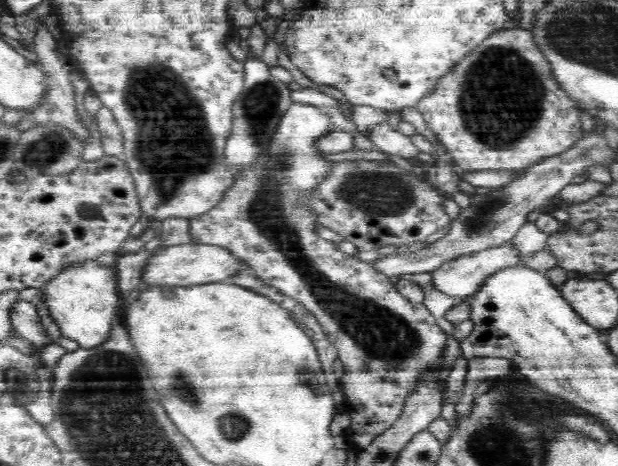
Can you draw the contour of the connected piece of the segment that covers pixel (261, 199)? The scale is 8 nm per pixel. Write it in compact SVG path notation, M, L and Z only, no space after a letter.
M292 102L288 109L280 116L275 128L269 135L265 146L249 161L240 166L240 171L233 175L232 181L228 187L224 190L221 198L204 213L196 214L188 218L188 235L192 242L197 244L214 244L224 246L232 253L238 254L242 258L248 260L250 264L250 270L253 275L258 279L264 281L266 285L274 287L276 291L284 293L286 297L292 297L294 301L297 301L300 305L303 305L314 316L317 323L321 327L321 331L326 336L328 343L332 345L333 349L338 355L338 361L342 361L342 369L344 369L344 375L340 379L339 387L342 389L342 395L344 395L345 404L348 405L349 411L346 411L346 415L350 417L350 426L344 429L343 437L349 443L352 448L363 449L367 445L370 445L376 437L379 437L388 427L391 427L392 423L396 421L398 414L404 405L404 397L408 395L410 388L414 387L414 381L426 373L428 367L432 365L440 365L442 362L442 351L445 347L446 335L441 330L440 326L436 325L434 316L429 312L427 307L418 301L418 303L412 303L410 299L407 299L398 292L398 289L394 286L395 279L388 274L382 272L376 264L362 260L358 256L344 252L338 248L338 244L333 241L322 238L316 229L320 226L318 221L318 214L316 210L312 208L312 195L314 191L320 187L320 183L324 183L326 179L333 173L335 169L334 165L338 158L333 155L329 155L324 150L318 148L318 143L322 137L326 137L332 132L332 123L330 123L330 116L326 111L320 109L316 105L309 103L294 103Z

